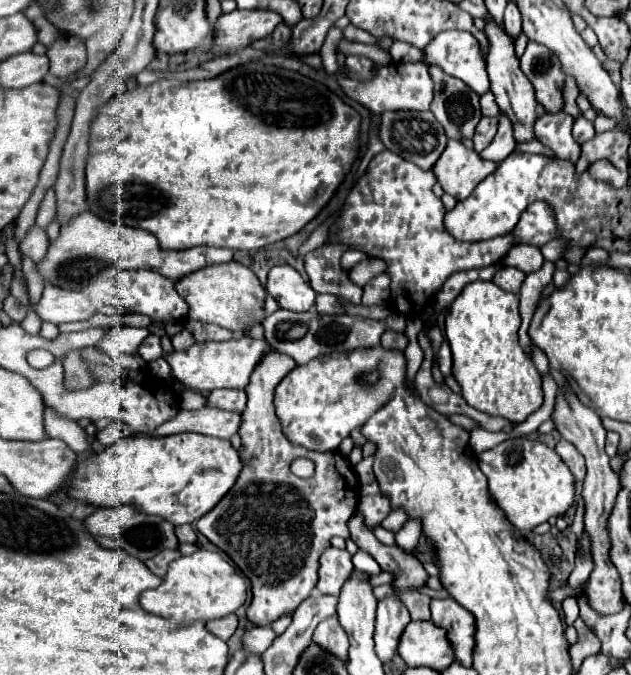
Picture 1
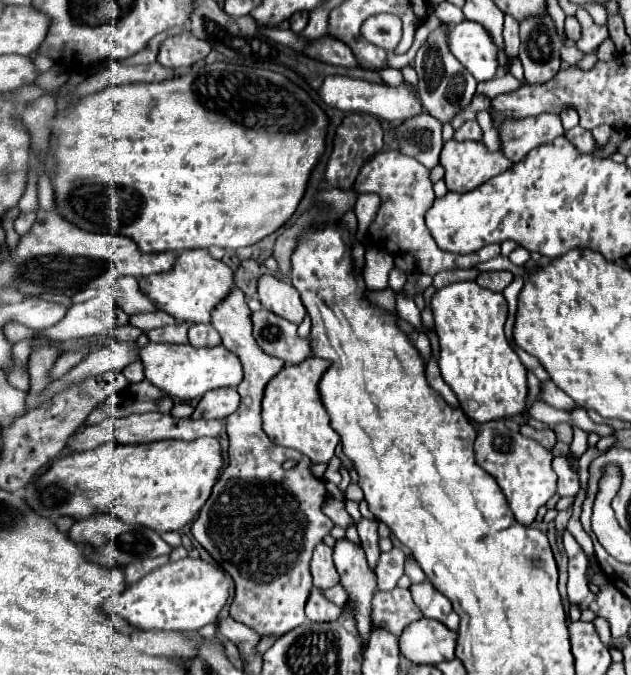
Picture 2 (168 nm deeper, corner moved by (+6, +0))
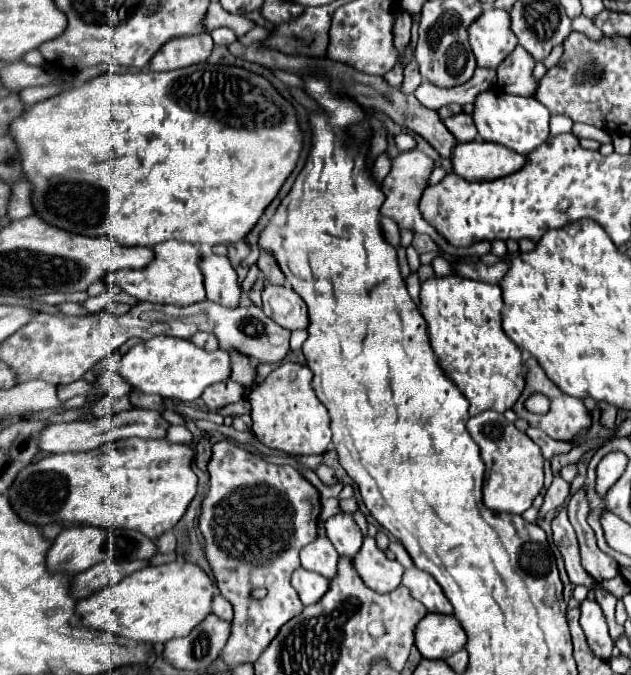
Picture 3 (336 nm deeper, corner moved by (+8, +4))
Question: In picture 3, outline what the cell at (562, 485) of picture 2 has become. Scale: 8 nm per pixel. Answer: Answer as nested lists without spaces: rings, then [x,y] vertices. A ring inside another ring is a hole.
[[[554,475],[554,481],[552,481],[552,485],[548,487],[548,491],[546,491],[546,495],[544,495],[544,503],[542,503],[540,511],[538,511],[538,521],[544,519],[544,515],[546,515],[548,511],[558,509],[558,507],[568,499],[568,495],[570,495],[570,483],[566,483],[560,475]]]

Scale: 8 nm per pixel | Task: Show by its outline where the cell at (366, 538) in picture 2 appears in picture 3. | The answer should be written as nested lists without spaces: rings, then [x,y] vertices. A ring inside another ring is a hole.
[[[366,537],[360,553],[354,557],[354,567],[358,575],[364,579],[368,587],[374,591],[392,591],[402,583],[404,567],[400,563],[392,563],[386,555],[376,547],[376,541]]]

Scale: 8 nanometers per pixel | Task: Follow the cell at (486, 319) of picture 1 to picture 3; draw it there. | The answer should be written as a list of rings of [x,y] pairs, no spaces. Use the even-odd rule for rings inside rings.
[[[446,275],[446,277],[432,277],[426,279],[420,285],[420,313],[428,323],[430,343],[440,359],[440,367],[446,371],[446,375],[458,385],[458,389],[464,393],[464,397],[470,401],[470,415],[482,411],[496,411],[504,413],[506,409],[512,409],[516,399],[520,397],[524,389],[524,369],[522,369],[522,349],[514,345],[506,333],[502,333],[500,325],[500,311],[502,311],[502,291],[498,285],[464,279],[458,275]]]

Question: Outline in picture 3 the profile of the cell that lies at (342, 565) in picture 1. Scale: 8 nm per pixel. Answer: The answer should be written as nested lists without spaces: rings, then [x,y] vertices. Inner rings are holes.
[[[316,537],[310,545],[306,545],[300,551],[300,563],[308,571],[316,571],[324,575],[326,579],[332,579],[336,575],[336,565],[338,565],[340,555],[336,553],[334,545],[328,541],[328,537]]]

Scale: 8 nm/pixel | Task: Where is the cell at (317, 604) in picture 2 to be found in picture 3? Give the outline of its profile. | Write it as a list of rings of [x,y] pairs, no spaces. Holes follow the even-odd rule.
[[[304,567],[296,569],[296,573],[292,573],[292,587],[298,591],[300,601],[304,605],[316,603],[328,591],[328,585],[330,583],[326,577],[320,577],[318,573],[312,573],[312,571],[306,571]]]

